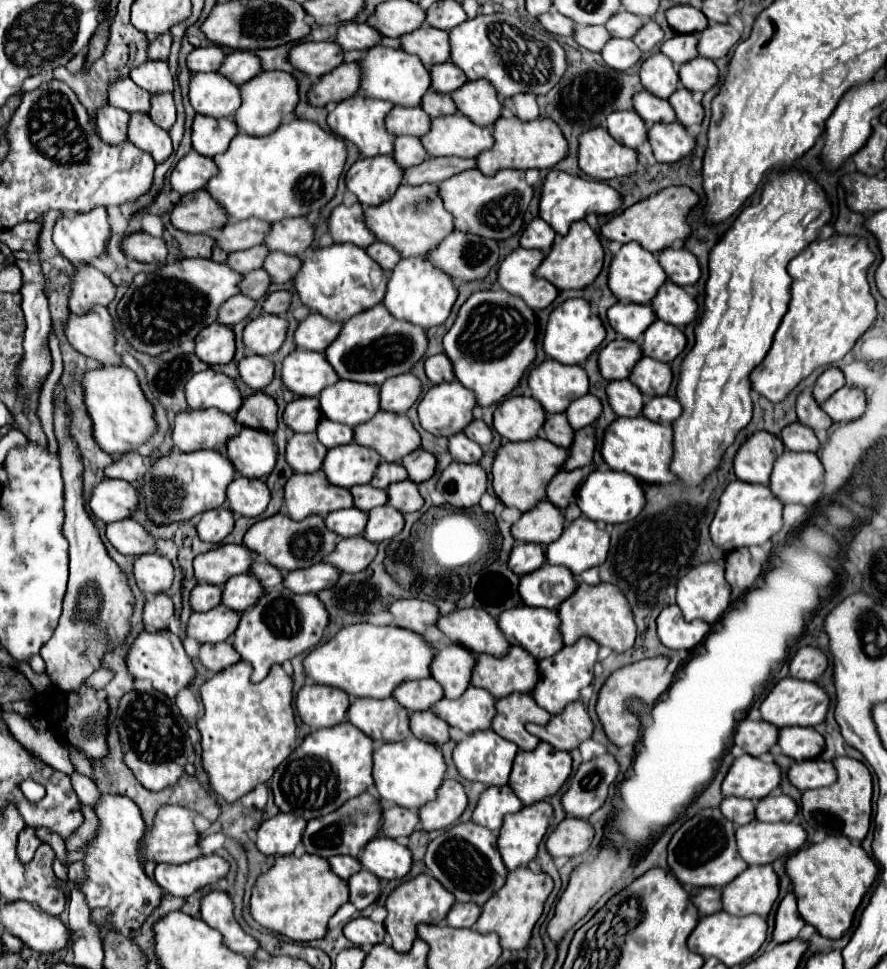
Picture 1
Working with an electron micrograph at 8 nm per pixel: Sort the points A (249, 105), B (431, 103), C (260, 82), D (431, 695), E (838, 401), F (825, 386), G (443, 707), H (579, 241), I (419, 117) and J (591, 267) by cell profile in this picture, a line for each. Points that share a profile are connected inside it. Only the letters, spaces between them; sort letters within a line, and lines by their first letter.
A C
B
D
E
F
G
H J
I

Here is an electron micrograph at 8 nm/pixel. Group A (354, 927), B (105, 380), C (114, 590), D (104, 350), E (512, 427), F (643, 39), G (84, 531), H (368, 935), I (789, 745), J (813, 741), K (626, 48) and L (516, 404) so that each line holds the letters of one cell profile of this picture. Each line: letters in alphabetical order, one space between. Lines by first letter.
A H
B
C G
D
E L
F
I J
K

